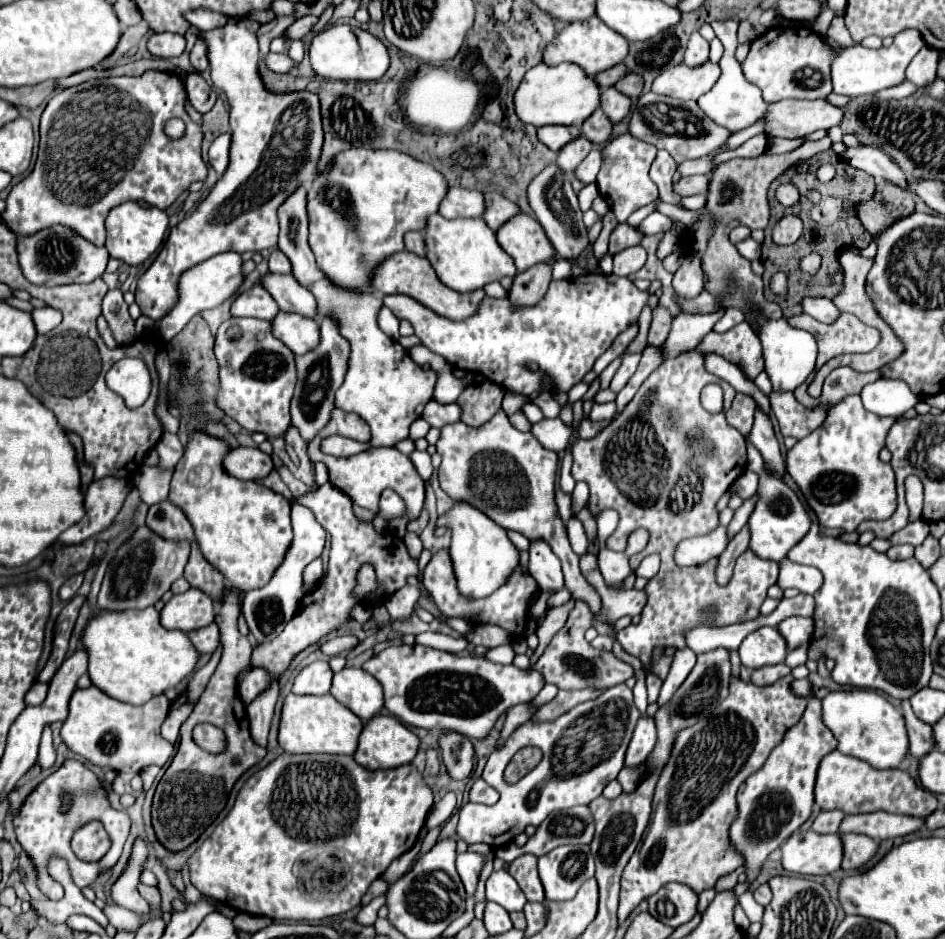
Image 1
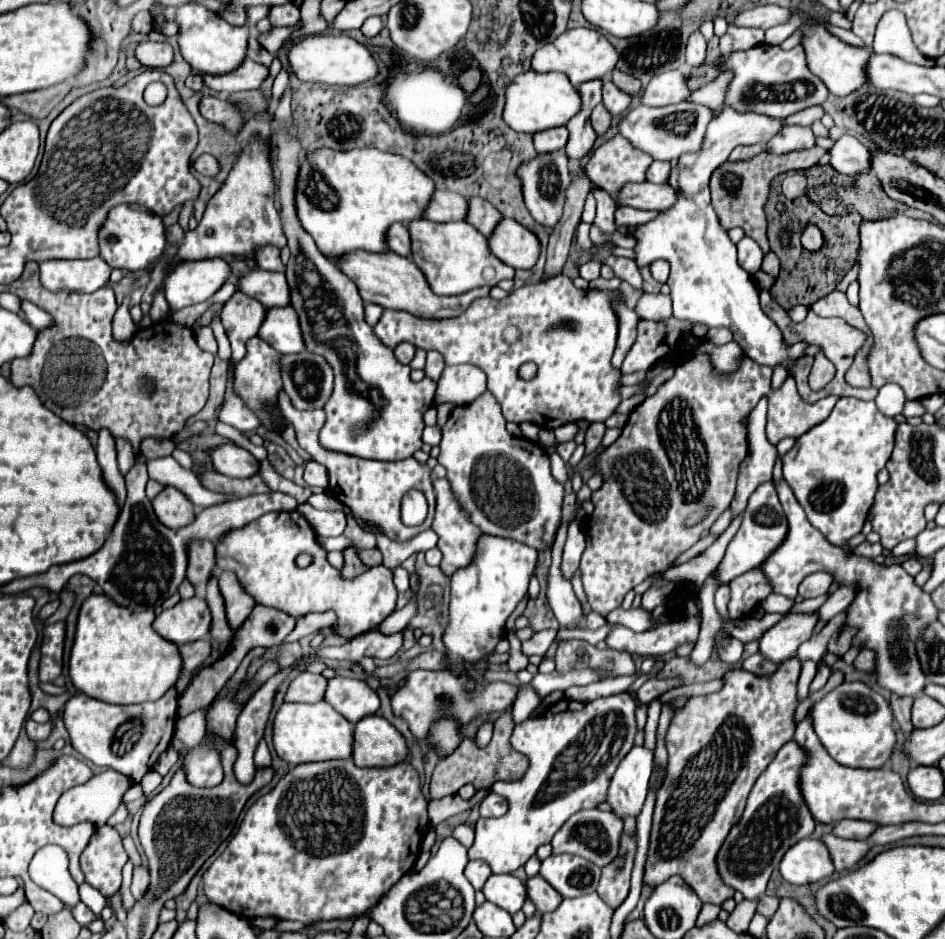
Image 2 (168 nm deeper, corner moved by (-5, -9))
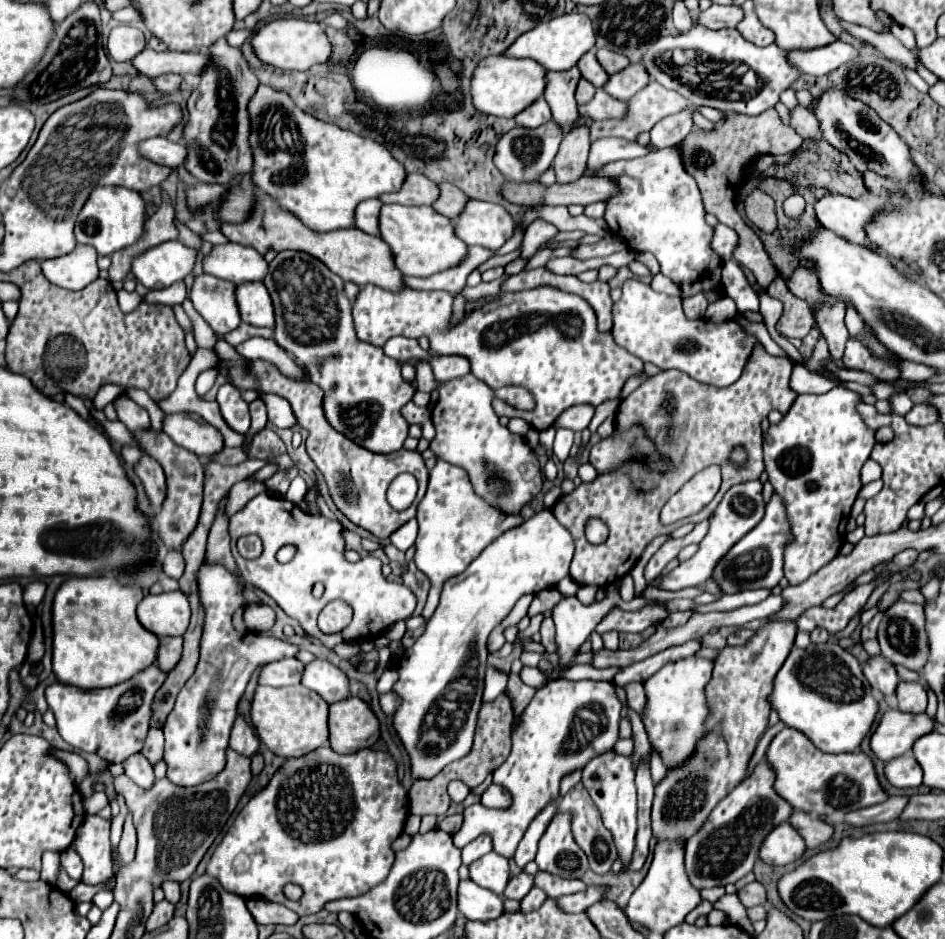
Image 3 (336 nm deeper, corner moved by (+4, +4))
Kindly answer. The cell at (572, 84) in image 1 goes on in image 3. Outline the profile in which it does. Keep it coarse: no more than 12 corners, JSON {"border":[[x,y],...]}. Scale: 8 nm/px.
{"border":[[484,57],[472,79],[478,111],[514,119],[544,95],[532,59]]}

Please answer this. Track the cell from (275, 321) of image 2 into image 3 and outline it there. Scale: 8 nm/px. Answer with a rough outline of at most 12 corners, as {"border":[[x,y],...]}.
{"border":[[264,283],[236,287],[244,323],[274,329],[274,305]]}

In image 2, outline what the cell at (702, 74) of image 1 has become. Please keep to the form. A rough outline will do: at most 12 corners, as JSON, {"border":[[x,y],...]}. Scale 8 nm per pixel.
{"border":[[679,70],[653,76],[639,102],[669,106],[689,90]]}

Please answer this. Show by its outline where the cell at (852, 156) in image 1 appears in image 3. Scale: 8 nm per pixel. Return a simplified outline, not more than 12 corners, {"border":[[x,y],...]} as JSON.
{"border":[[804,107],[792,111],[790,127],[802,139],[824,139],[820,133],[820,121]]}

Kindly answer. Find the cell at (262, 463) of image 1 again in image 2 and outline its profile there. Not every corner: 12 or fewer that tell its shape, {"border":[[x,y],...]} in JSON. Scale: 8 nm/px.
{"border":[[219,444],[209,450],[219,474],[249,478],[259,462],[235,444]]}

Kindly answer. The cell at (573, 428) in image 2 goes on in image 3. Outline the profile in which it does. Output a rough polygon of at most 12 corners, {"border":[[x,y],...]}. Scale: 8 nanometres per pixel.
{"border":[[592,405],[566,409],[554,423],[582,431],[594,417]]}

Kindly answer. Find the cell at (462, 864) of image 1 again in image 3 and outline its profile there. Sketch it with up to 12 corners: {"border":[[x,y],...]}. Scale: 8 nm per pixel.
{"border":[[480,835],[462,849],[468,867],[492,851],[492,839]]}

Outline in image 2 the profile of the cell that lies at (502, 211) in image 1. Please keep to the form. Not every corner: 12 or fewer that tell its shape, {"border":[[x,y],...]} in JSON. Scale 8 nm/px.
{"border":[[471,196],[465,222],[483,236],[495,230],[501,214],[487,200]]}

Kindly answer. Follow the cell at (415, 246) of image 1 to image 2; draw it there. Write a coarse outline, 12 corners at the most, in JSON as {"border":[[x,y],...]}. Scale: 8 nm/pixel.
{"border":[[391,224],[385,238],[391,252],[409,256],[405,224]]}

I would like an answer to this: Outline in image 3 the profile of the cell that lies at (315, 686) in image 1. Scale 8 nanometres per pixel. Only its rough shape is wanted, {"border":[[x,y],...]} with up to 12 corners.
{"border":[[282,659],[264,665],[258,683],[300,685],[304,663]]}

